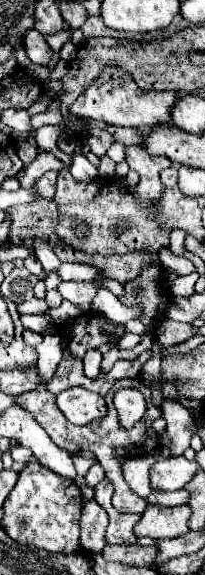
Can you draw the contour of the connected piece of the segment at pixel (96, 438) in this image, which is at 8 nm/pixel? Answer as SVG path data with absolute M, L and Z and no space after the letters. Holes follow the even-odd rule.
M137 377L133 379L119 379L111 391L105 395L105 402L107 405L107 415L103 419L97 419L93 423L87 423L83 427L77 427L73 423L69 423L65 419L65 415L61 413L61 409L57 407L55 403L55 395L49 393L49 391L43 391L43 393L35 393L35 391L29 391L29 393L23 393L17 397L17 403L23 405L25 409L29 409L33 413L33 417L39 421L39 425L49 433L49 437L63 449L67 449L69 453L79 453L79 451L89 451L97 457L97 461L101 463L101 467L105 469L105 475L107 479L113 483L115 487L115 493L113 493L113 507L119 511L119 513L143 513L145 507L149 503L161 503L163 507L175 507L175 505L183 505L189 501L189 493L185 489L179 489L179 491L163 491L163 489L153 489L153 493L147 497L147 499L141 499L139 495L135 495L131 491L131 487L125 483L123 479L123 463L131 457L145 457L149 455L151 451L157 451L159 449L159 435L155 431L155 443L145 443L149 439L149 427L155 419L161 417L161 411L151 403L151 389L145 387L145 383ZM123 387L135 387L135 389L141 389L147 397L147 413L145 417L139 423L136 423L131 431L125 431L119 423L117 423L117 411L113 403L113 398L116 391Z

